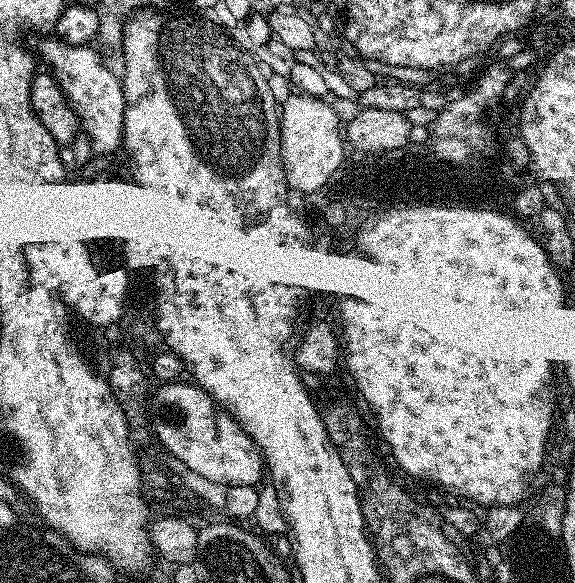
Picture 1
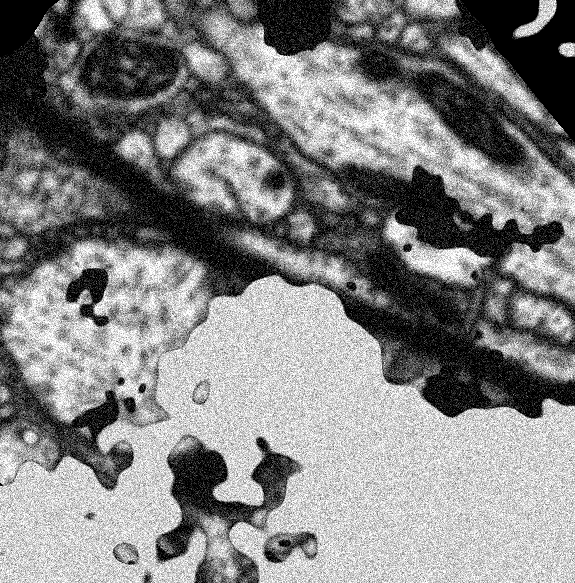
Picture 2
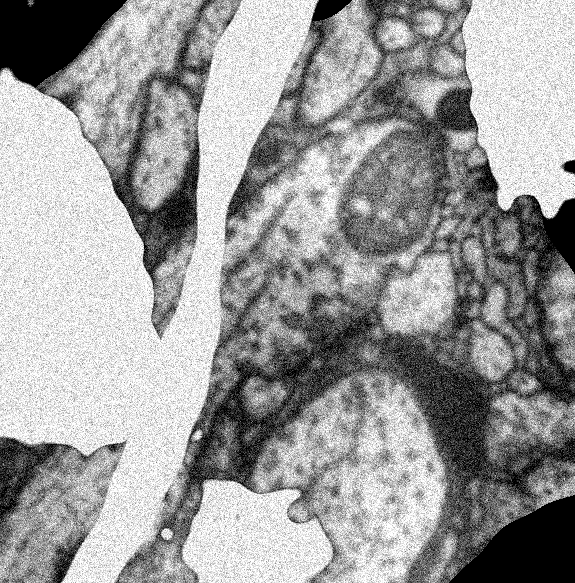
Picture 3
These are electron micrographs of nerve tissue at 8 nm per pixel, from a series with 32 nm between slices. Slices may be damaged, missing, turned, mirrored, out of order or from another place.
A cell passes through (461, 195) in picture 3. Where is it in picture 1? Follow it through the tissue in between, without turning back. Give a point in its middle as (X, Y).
(258, 30)

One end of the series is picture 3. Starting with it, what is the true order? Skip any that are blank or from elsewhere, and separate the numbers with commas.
3, 2, 1

